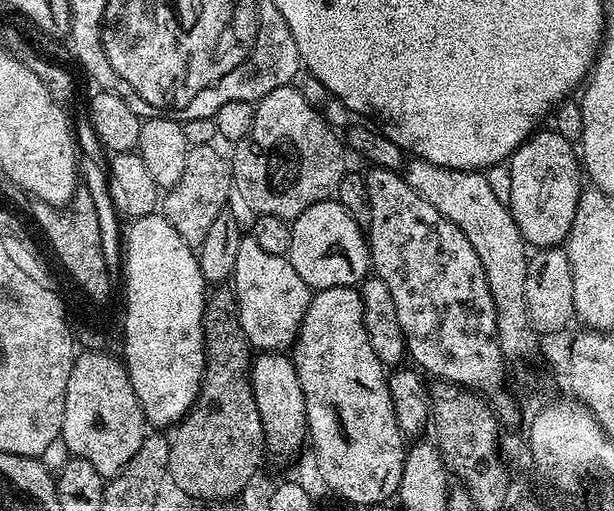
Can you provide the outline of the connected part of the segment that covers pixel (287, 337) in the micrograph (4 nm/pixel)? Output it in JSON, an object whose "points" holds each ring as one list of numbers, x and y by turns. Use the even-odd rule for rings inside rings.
{"points":[[245,235,230,280,234,285,240,325,249,345,260,352,291,349,300,335,300,323,314,292,298,278,298,270,294,270,287,256,266,254,254,237]]}

